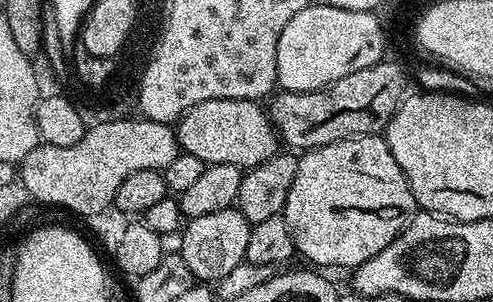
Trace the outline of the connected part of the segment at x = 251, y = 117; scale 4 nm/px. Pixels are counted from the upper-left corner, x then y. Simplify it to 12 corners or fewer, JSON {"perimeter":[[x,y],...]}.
{"perimeter":[[213,99],[177,120],[178,146],[249,169],[279,154],[267,108]]}

